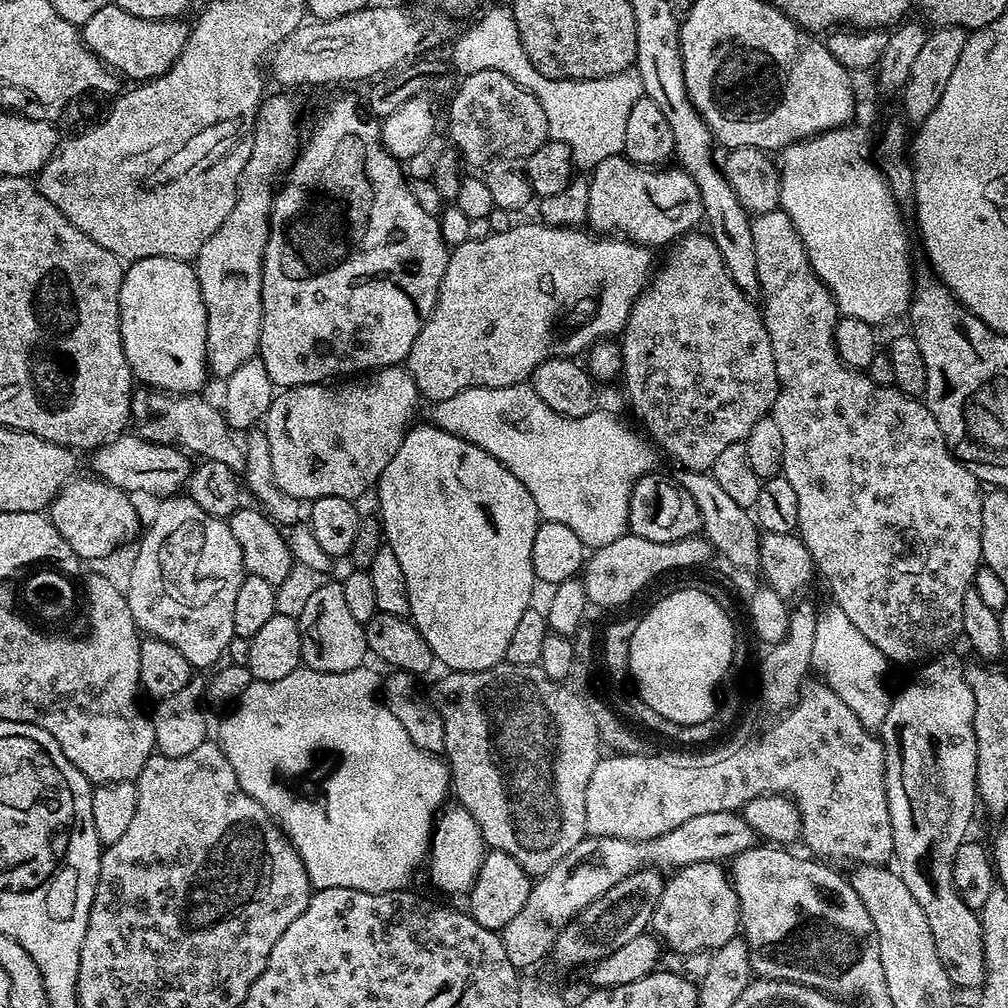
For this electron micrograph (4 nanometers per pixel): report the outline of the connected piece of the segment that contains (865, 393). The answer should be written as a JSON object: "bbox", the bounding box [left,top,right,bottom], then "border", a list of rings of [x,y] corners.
{"bbox":[752,210,984,664],"border":[[[783,210],[774,212],[766,212],[761,216],[752,216],[752,234],[754,236],[754,258],[758,262],[758,282],[760,283],[759,299],[764,300],[762,303],[762,315],[764,317],[764,325],[770,334],[770,342],[774,350],[774,362],[776,363],[776,377],[780,383],[780,389],[776,391],[776,400],[772,403],[771,417],[774,422],[778,422],[782,433],[782,475],[786,478],[786,482],[790,482],[790,487],[794,489],[794,495],[798,497],[798,522],[796,523],[796,532],[799,535],[800,541],[806,546],[806,550],[810,550],[812,562],[815,571],[822,579],[828,583],[828,588],[832,591],[831,599],[840,607],[842,614],[846,614],[846,618],[850,618],[850,622],[854,622],[854,626],[858,626],[858,630],[862,630],[862,634],[866,634],[868,641],[874,646],[878,646],[878,650],[884,656],[884,659],[896,664],[912,664],[917,662],[927,661],[929,658],[935,657],[937,654],[943,653],[947,644],[952,644],[962,633],[962,598],[966,598],[966,594],[972,588],[972,580],[976,576],[976,571],[982,567],[984,555],[982,554],[982,502],[984,496],[980,492],[981,481],[978,479],[977,473],[966,470],[963,462],[956,459],[952,454],[952,449],[948,447],[948,443],[944,441],[942,430],[938,430],[938,422],[934,422],[934,414],[930,414],[930,410],[924,405],[923,399],[915,396],[907,396],[905,392],[900,391],[895,386],[887,384],[876,384],[870,377],[867,371],[858,368],[849,368],[847,364],[842,362],[842,358],[836,349],[834,342],[834,330],[836,329],[836,321],[838,313],[836,303],[830,294],[830,290],[818,278],[818,274],[814,274],[814,270],[810,266],[810,258],[806,254],[806,246],[802,242],[802,238],[798,234],[798,230],[794,226],[794,222],[790,222],[790,218]]]}

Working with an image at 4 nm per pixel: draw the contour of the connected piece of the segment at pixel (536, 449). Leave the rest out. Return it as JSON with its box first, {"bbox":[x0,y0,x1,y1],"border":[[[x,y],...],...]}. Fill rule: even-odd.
{"bbox":[431,382,656,549],"border":[[[528,382],[501,388],[467,388],[454,394],[454,398],[435,401],[431,408],[431,423],[498,458],[498,462],[530,490],[541,521],[570,526],[585,549],[610,546],[610,542],[628,532],[630,494],[636,483],[655,469],[652,467],[656,464],[656,456],[652,453],[653,445],[639,431],[631,432],[618,417],[603,410],[585,416],[563,416],[550,410]]]}

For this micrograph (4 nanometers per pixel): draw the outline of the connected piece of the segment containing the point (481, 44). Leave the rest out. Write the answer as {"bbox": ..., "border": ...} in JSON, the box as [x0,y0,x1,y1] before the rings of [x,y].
{"bbox":[452,4,644,170],"border":[[[506,4],[490,9],[455,42],[452,64],[462,76],[480,70],[499,70],[534,94],[546,115],[549,137],[566,142],[571,147],[573,163],[585,170],[623,153],[627,115],[638,98],[644,95],[642,78],[634,66],[604,79],[552,79],[538,74],[522,50],[517,22],[511,7]]]}

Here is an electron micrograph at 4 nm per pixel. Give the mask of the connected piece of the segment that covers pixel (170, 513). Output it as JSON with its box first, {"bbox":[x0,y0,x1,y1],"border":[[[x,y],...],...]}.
{"bbox":[126,494,246,669],"border":[[[173,494],[157,504],[160,505],[152,521],[149,524],[147,521],[135,545],[136,557],[128,572],[126,595],[130,614],[141,633],[153,640],[170,642],[170,646],[179,650],[193,669],[211,669],[221,663],[220,655],[231,646],[236,636],[234,601],[238,598],[238,586],[242,586],[246,575],[242,550],[227,523],[221,517],[206,514],[206,510],[202,510],[202,506],[198,506],[198,502],[194,502],[187,494]]]}

